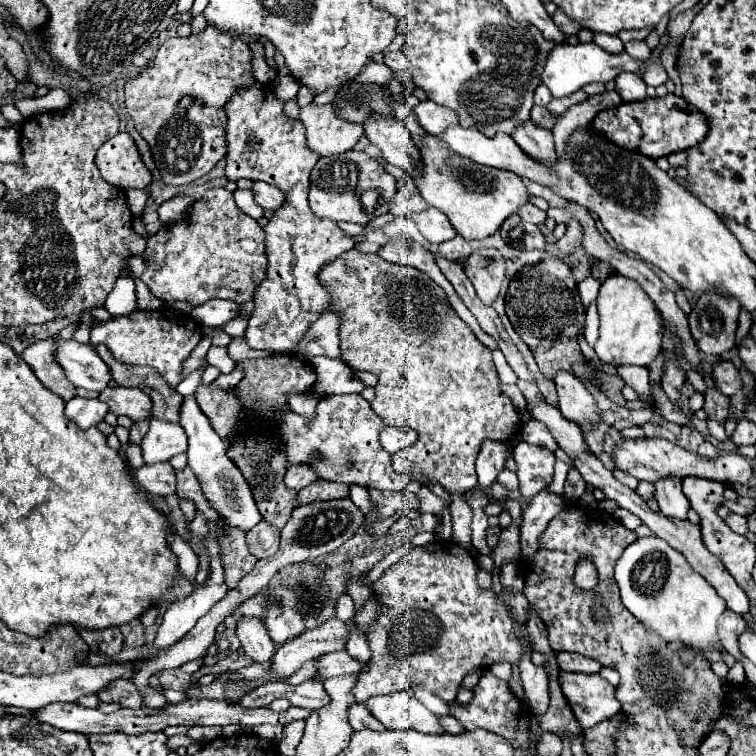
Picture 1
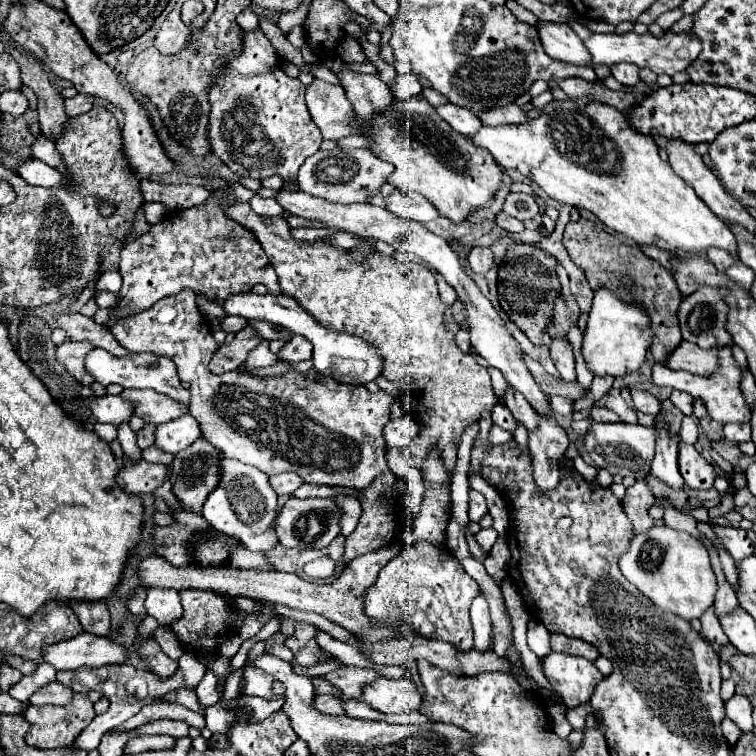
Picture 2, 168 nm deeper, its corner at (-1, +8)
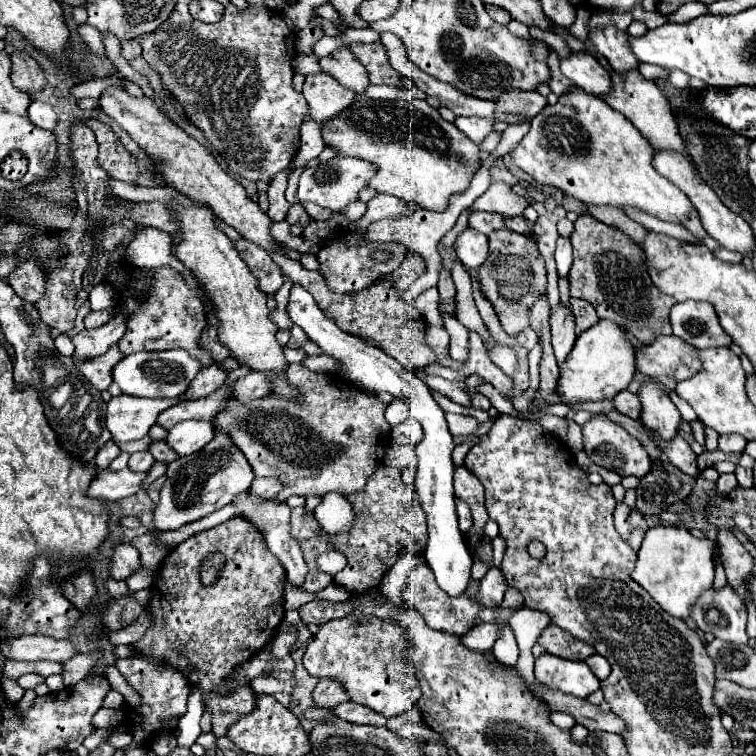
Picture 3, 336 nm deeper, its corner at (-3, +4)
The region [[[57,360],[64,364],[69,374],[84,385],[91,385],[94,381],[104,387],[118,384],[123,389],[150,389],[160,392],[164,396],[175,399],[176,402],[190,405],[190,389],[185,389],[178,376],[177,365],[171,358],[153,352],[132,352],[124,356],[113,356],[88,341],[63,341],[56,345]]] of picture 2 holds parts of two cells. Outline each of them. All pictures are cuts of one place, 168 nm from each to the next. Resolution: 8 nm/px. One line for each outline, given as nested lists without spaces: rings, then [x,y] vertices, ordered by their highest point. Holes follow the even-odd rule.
[[[63,341],[56,345],[57,360],[64,364],[69,374],[84,385],[91,385],[94,382],[94,376],[89,373],[85,365],[87,354],[90,354],[96,348],[88,341]]]
[[[96,347],[87,354],[85,365],[94,381],[101,383],[104,387],[110,384],[118,384],[123,389],[150,389],[160,392],[164,396],[175,399],[176,402],[190,405],[190,389],[185,389],[178,376],[177,365],[171,358],[153,352],[132,352],[124,356],[113,356],[107,350]]]

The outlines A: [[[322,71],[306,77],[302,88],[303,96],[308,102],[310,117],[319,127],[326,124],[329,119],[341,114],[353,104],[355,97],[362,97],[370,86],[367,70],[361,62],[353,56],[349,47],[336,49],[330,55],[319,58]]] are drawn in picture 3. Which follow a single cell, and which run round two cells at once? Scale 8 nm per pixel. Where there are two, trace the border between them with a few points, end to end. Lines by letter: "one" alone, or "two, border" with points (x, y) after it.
A: two, border (321, 71), (332, 75), (356, 96)

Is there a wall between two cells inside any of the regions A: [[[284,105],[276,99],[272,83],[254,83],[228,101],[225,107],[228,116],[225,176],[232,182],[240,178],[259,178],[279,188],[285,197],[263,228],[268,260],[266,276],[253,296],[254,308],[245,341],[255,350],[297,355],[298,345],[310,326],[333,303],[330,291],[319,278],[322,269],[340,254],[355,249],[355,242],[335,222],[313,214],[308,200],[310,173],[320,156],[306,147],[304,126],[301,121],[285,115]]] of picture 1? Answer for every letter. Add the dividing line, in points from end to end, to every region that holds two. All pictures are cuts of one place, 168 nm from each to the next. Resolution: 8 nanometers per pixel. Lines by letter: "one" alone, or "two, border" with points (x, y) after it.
A: one

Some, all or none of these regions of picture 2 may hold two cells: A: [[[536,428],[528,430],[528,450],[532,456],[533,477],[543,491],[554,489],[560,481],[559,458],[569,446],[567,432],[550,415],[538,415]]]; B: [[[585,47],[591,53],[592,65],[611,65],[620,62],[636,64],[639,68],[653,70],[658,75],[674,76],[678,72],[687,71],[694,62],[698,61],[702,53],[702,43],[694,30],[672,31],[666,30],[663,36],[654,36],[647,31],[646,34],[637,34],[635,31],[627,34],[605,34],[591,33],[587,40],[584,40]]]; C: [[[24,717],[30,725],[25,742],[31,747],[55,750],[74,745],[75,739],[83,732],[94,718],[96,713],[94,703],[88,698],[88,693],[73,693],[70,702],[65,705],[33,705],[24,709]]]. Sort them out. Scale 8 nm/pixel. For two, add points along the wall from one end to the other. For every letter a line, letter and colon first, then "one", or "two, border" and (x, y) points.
A: one
B: one
C: one

